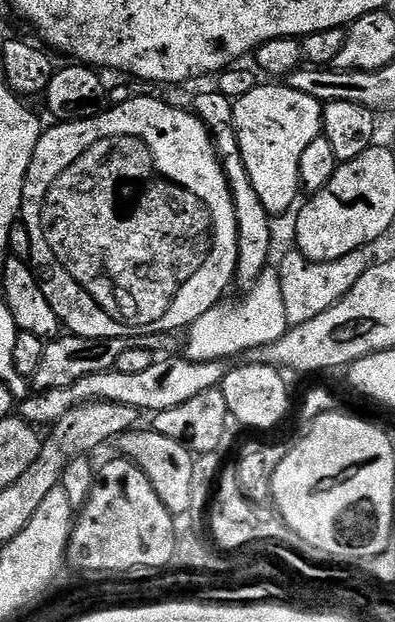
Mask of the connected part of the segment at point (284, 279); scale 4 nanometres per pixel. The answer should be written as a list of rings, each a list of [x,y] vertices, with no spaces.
[[[291,250],[279,263],[278,271],[281,291],[290,327],[299,326],[320,312],[325,312],[355,286],[359,277],[369,265],[367,254],[362,250],[348,253],[339,260],[325,262],[309,262],[298,250]]]

